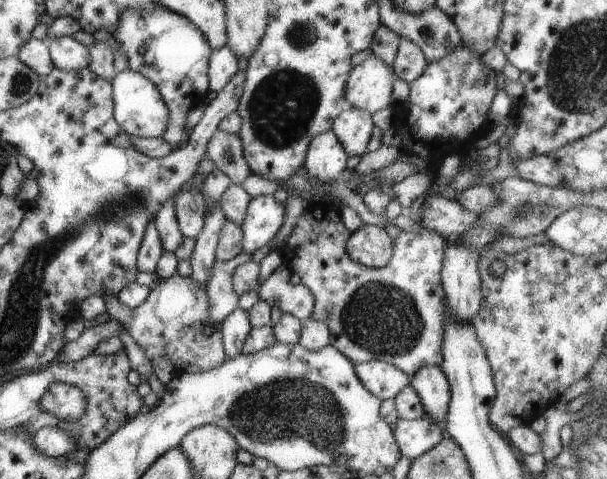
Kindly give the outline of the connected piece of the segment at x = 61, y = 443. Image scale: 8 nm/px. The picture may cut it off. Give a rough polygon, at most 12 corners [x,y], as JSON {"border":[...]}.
{"border":[[56,427],[39,428],[33,449],[53,459],[78,448],[73,437]]}

